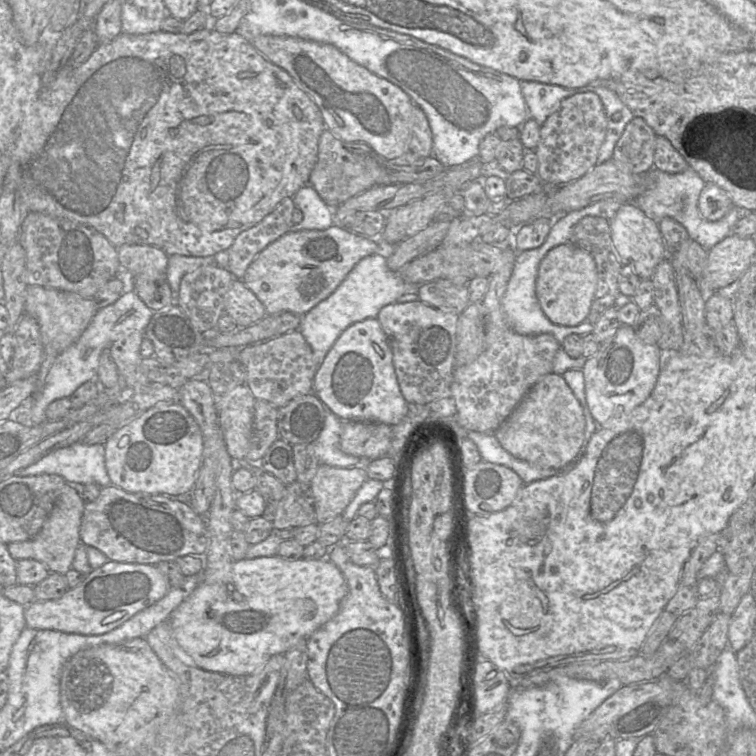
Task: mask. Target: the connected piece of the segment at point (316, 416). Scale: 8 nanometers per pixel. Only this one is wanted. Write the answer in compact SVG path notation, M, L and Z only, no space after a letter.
M312 392L299 396L278 409L279 439L291 446L311 444L319 436L325 421L325 406Z

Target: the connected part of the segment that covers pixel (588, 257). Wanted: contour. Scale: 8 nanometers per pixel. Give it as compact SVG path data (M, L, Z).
M567 242L551 249L540 263L536 295L546 317L559 326L578 326L587 321L597 288L597 267L592 255Z

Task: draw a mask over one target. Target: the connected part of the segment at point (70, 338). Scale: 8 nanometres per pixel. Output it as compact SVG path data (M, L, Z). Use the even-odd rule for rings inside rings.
M28 286L25 294L24 311L26 315L37 321L44 350L46 350L46 346L52 346L58 354L61 354L79 339L98 309L93 299L83 298L73 292Z

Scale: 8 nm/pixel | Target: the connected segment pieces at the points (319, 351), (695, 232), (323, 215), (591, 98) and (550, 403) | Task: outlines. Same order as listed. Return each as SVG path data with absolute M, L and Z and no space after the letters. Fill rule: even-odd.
M376 252L361 259L335 291L301 317L298 331L310 345L313 360L320 366L338 337L349 326L368 318L376 318L386 305L407 293L407 285L400 273L391 271L382 253Z
M690 167L680 173L666 173L652 168L646 175L648 189L632 202L654 221L660 221L664 217L673 218L684 226L690 239L700 244L706 250L711 249L727 237L742 216L742 212L744 212L733 205L717 221L708 221L703 218L698 209L698 201L701 190L706 183Z
M310 185L301 187L292 197L295 208L303 213L303 220L294 224L291 231L325 230L335 224L334 210L325 204Z
M584 92L563 99L557 110L540 127L540 140L535 148L538 157L536 175L542 183L557 186L578 180L597 165L606 133L607 117L598 95Z
M548 374L525 395L511 415L494 432L513 457L550 469L560 469L579 456L585 436L583 408L562 375Z

